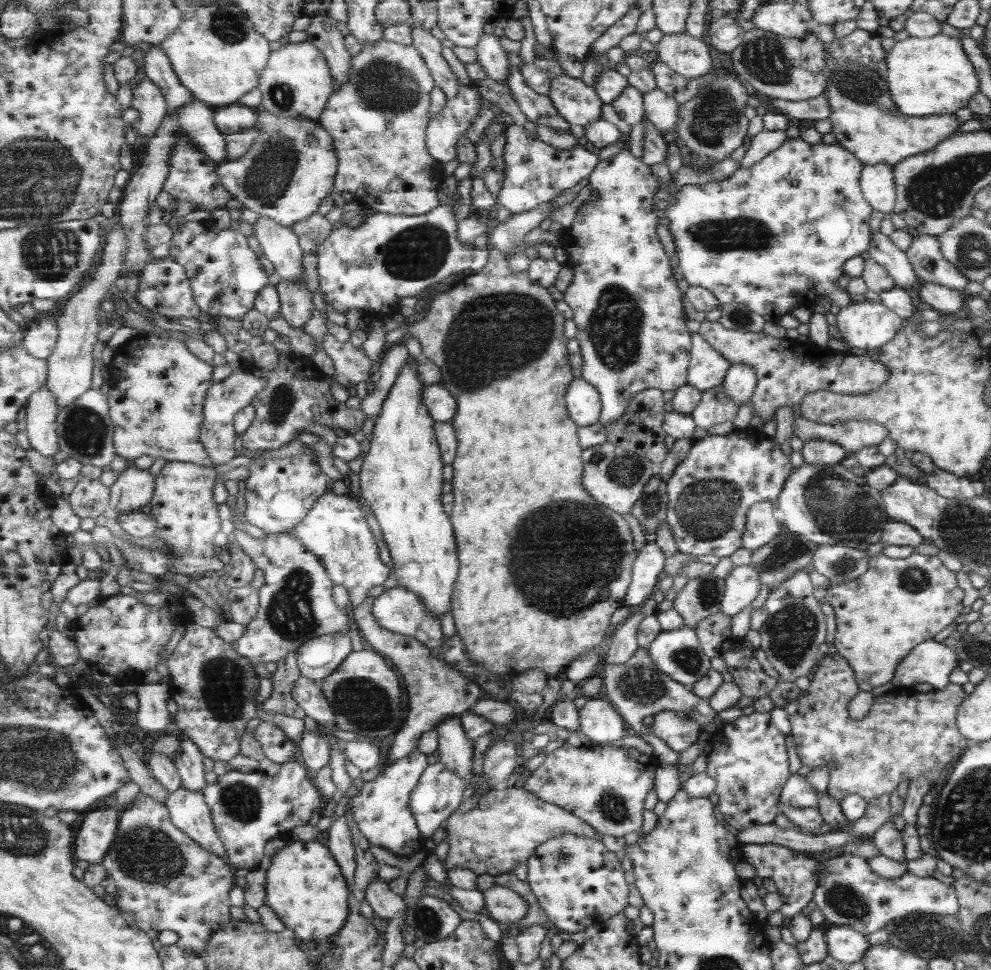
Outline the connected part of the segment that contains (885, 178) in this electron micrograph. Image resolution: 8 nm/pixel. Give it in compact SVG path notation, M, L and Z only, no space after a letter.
M864 164L860 175L860 188L873 210L890 215L895 205L895 182L892 166Z

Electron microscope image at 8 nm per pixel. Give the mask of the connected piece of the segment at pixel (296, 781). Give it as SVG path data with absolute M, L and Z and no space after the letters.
M299 752L298 758L286 762L276 776L268 776L261 771L246 773L233 770L219 776L216 783L205 789L218 833L228 845L230 864L235 869L254 870L267 865L268 840L287 838L292 830L309 822L314 810L320 811L318 806L322 804L322 792L314 784L311 774Z

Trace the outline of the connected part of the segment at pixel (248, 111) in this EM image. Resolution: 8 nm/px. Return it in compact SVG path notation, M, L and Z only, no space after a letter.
M242 104L215 108L216 123L226 134L238 134L260 124L260 108L245 106Z

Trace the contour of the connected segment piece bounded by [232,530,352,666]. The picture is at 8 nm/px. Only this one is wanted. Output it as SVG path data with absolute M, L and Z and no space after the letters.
M238 530L233 534L233 540L244 548L246 554L254 559L258 568L265 573L265 583L260 588L261 608L258 618L248 624L248 632L234 642L234 647L244 656L250 657L254 661L254 666L258 662L276 662L286 658L291 652L297 653L300 647L326 634L350 634L351 616L335 598L335 581L332 580L331 573L328 572L327 565L322 558L308 549L297 537L290 533L268 534L265 538L254 538L250 532Z

